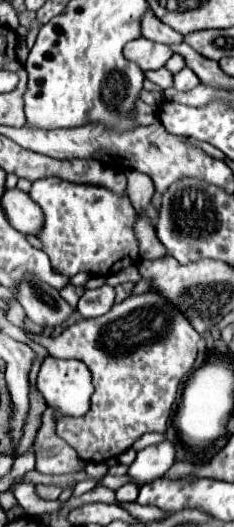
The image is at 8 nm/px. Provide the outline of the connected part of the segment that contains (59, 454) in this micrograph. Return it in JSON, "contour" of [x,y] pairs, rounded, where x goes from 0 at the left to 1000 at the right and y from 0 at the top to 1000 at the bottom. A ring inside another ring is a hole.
{"contour":[[[201,772],[179,787],[179,806],[154,825],[154,890],[171,898],[256,901],[256,898],[325,898],[359,890],[359,875],[333,860],[239,825],[239,803],[226,793],[235,776]]]}

